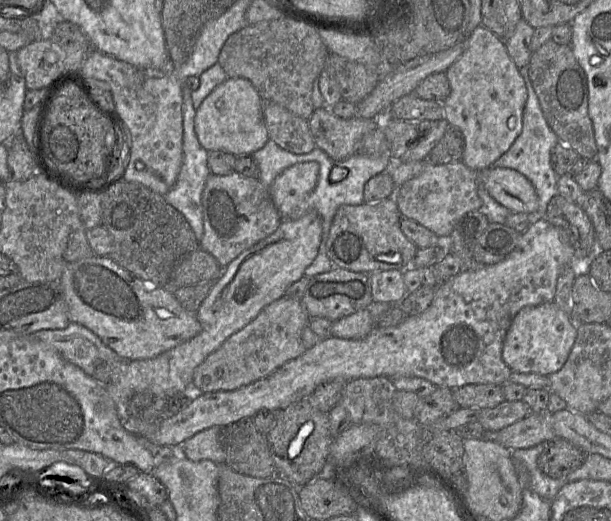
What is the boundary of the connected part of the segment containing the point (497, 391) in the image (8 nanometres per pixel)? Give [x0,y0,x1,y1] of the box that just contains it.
[453,384,505,408]

